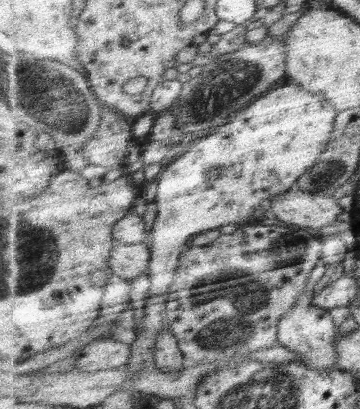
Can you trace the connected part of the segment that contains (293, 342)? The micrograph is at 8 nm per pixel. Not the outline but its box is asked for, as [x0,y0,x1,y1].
[278,300,342,371]

